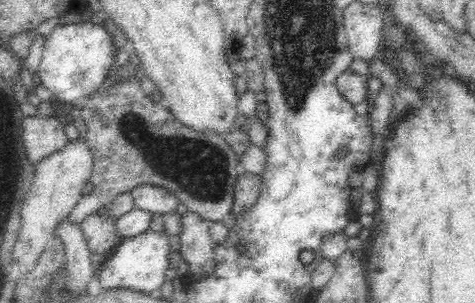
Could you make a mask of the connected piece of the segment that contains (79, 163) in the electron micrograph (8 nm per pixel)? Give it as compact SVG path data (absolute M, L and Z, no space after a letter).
M80 117L74 122L79 132L79 137L68 141L62 150L53 152L48 158L42 158L34 165L34 176L32 176L32 188L24 198L22 212L22 222L18 232L18 268L22 272L28 272L36 266L40 256L44 254L52 240L55 238L56 230L60 226L59 222L66 219L72 209L84 195L84 186L91 180L93 171L93 156L91 150L84 140L87 132L87 124Z

